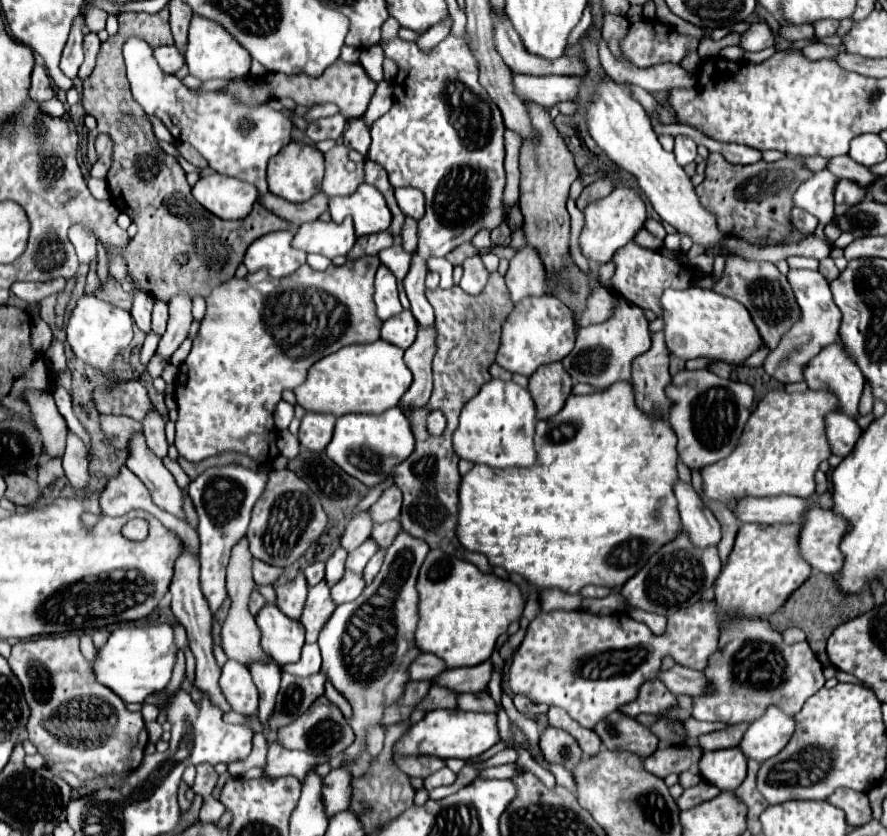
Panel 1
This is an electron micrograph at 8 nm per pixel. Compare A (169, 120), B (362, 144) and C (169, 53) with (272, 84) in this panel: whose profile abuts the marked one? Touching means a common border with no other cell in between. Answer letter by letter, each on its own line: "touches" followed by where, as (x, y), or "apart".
A: touches (243, 102)
B: touches (355, 118)
C: apart

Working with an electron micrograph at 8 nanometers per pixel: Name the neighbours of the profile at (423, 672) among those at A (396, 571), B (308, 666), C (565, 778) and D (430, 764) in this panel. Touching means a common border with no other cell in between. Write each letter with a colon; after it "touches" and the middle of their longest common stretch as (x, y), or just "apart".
A: touches (410, 664)
B: apart
C: apart
D: apart

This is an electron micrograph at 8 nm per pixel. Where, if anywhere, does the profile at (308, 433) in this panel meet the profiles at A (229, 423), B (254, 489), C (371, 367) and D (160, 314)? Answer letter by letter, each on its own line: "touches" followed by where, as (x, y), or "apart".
A: apart
B: apart
C: touches (322, 413)
D: apart

